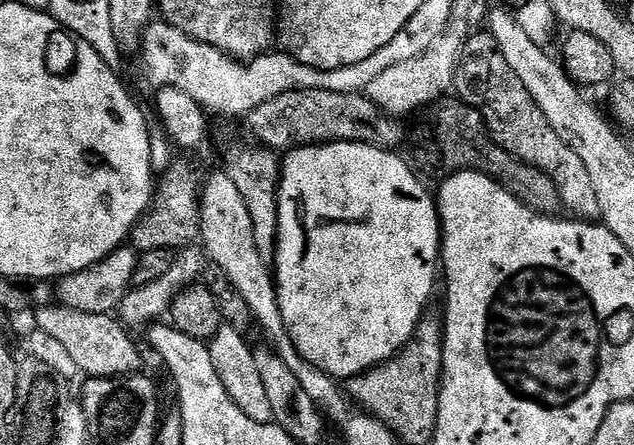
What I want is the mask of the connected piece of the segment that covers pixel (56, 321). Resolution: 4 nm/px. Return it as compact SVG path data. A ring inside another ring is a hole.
M55 304L37 311L37 329L48 332L76 360L76 368L91 378L117 378L123 374L136 374L143 369L142 354L130 339L131 331L117 317L109 314L76 312L72 308Z

